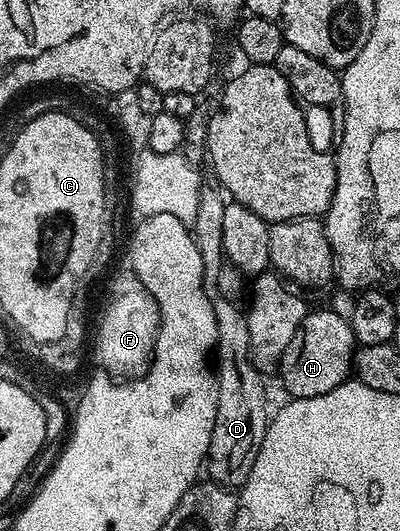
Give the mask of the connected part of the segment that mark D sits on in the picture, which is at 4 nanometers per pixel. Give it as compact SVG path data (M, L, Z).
M240 307L233 312L231 326L217 328L217 347L215 349L215 375L217 389L219 390L219 406L215 414L215 430L211 430L211 442L209 443L209 455L207 457L208 479L215 484L222 484L230 490L240 489L245 483L247 474L255 462L255 454L259 454L259 446L263 446L263 434L267 430L271 419L270 409L265 409L265 388L259 381L253 380L259 376L258 369L253 367L249 354L251 346L251 334L249 333L249 321L246 313Z

